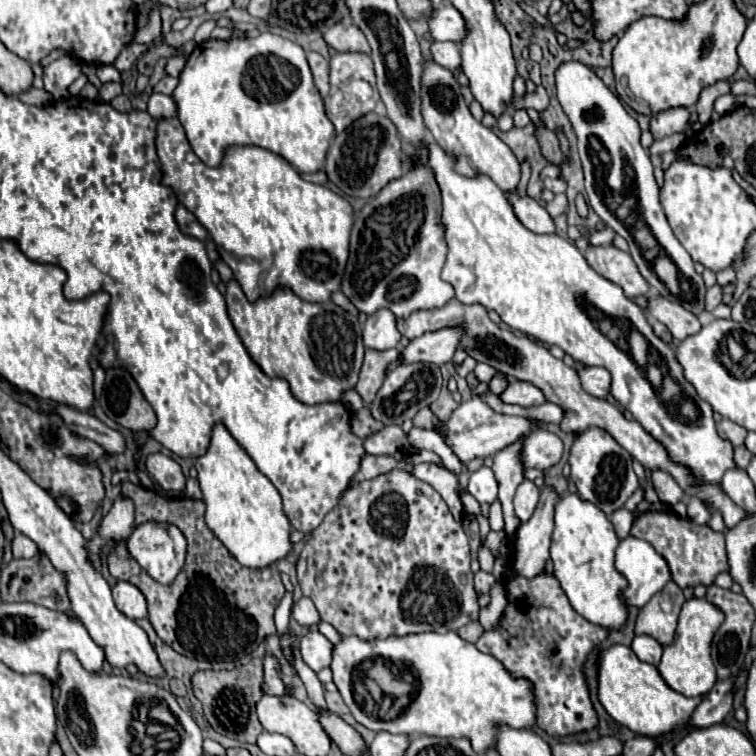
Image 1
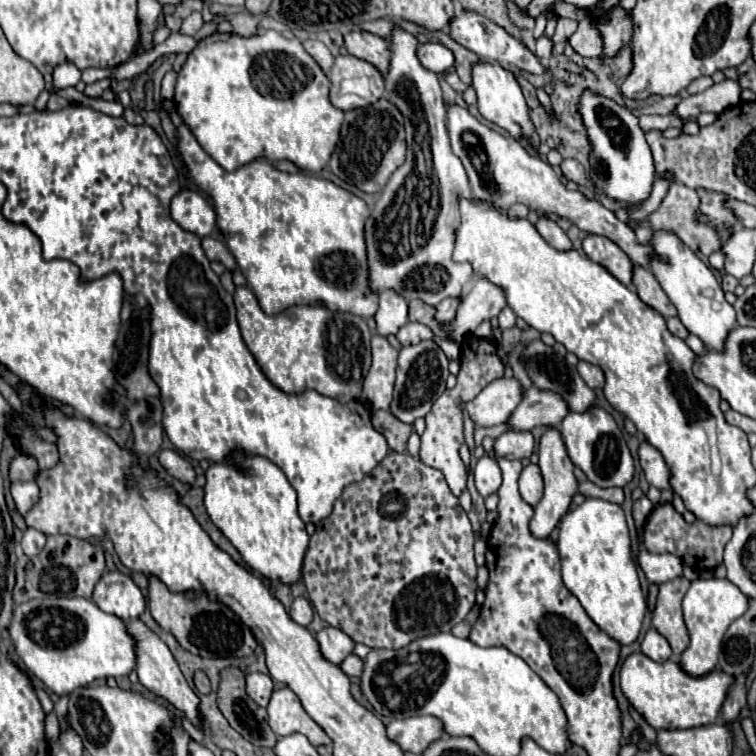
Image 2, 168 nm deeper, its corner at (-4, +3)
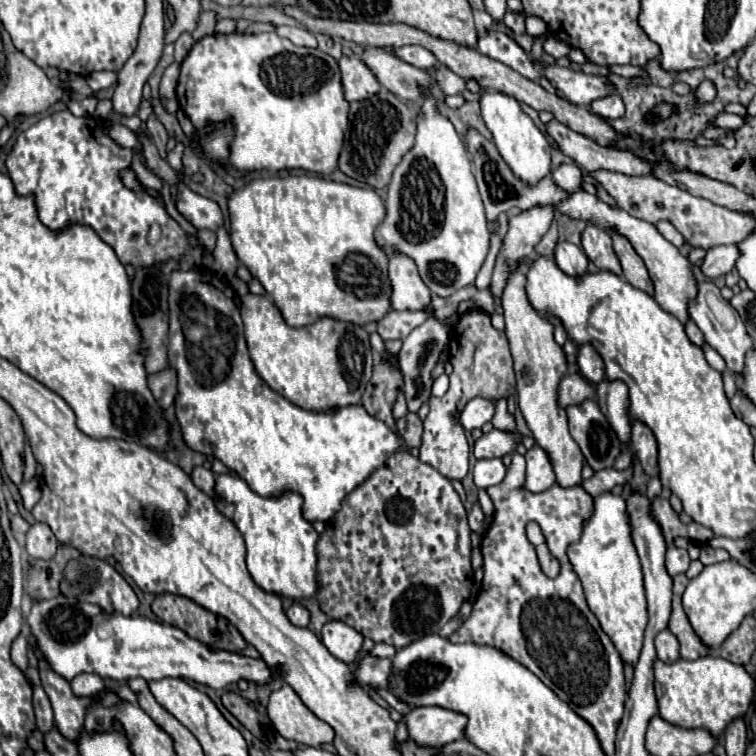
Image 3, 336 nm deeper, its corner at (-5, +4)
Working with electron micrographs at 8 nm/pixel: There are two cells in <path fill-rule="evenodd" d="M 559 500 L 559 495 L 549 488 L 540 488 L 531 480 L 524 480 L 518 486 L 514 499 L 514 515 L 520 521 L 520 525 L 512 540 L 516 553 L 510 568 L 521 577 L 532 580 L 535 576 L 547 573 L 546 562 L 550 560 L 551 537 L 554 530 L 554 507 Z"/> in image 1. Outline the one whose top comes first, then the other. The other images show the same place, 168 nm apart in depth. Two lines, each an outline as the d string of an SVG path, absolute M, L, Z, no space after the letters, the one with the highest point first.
M524 480L518 486L513 499L513 507L514 515L520 523L527 522L534 515L534 510L540 501L540 493L540 486L531 480Z
M542 487L534 515L520 523L512 540L516 553L510 568L527 580L547 573L546 562L551 558L549 549L555 526L554 507L558 500L559 495L553 489Z

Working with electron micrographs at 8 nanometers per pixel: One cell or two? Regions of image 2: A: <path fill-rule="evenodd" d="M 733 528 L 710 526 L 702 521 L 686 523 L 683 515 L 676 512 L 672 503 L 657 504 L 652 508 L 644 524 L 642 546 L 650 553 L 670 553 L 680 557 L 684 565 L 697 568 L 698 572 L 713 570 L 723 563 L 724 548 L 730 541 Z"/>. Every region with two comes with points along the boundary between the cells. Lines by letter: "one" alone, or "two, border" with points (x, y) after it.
A: one

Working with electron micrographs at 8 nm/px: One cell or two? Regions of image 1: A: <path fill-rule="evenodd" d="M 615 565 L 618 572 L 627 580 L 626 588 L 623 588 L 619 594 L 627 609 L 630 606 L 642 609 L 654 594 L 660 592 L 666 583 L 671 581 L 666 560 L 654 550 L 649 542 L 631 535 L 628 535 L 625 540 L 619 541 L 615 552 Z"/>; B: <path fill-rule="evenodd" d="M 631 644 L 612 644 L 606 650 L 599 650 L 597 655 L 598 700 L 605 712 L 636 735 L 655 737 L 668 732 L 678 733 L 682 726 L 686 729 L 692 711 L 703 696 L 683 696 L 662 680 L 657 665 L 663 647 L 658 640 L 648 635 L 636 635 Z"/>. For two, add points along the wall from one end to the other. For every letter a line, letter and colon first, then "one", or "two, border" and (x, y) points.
A: one
B: two, border (631, 646), (631, 650), (640, 659), (656, 666)

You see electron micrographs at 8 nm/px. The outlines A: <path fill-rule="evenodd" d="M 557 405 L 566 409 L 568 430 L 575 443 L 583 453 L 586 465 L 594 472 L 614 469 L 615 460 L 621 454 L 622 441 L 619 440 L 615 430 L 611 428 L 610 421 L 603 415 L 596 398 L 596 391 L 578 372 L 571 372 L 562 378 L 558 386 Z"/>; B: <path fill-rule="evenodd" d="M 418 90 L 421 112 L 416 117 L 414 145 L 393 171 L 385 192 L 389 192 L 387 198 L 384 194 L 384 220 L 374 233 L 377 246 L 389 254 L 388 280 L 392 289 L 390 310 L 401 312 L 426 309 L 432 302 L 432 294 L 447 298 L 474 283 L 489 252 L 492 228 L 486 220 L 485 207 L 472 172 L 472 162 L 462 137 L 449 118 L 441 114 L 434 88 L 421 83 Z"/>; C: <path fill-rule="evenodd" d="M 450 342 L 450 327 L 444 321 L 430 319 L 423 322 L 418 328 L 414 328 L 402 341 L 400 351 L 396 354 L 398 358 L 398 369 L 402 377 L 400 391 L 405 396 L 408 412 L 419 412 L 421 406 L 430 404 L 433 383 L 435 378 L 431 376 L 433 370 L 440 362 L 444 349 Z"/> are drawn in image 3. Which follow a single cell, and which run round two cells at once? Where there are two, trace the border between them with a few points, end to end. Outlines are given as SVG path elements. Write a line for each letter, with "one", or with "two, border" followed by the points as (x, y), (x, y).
A: two, border (595, 398), (586, 398), (581, 403), (570, 404), (566, 409)
B: two, border (389, 254), (404, 254), (409, 258), (415, 265), (419, 278), (432, 293)
C: one

